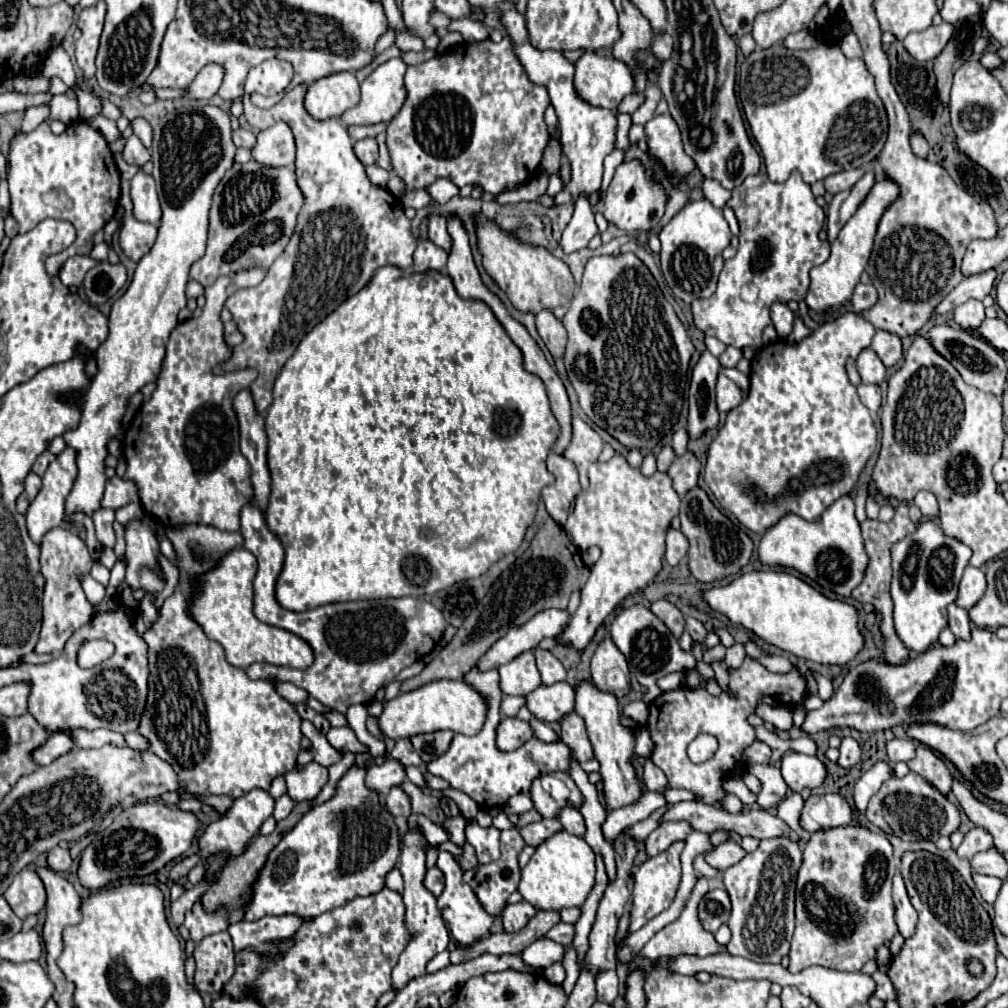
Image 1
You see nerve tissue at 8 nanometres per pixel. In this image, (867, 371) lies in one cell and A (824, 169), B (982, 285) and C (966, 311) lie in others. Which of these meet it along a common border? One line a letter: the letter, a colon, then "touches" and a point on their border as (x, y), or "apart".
A: apart
B: apart
C: apart

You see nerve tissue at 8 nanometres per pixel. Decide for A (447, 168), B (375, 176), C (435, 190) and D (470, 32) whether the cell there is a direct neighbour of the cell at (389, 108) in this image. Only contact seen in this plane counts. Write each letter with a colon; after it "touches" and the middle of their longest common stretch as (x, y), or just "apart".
A: touches (404, 98)
B: apart
C: apart
D: apart

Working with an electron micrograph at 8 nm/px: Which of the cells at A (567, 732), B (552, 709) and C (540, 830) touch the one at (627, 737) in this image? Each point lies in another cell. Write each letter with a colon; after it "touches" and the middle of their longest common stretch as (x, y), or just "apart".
A: touches (586, 732)
B: touches (574, 699)
C: apart

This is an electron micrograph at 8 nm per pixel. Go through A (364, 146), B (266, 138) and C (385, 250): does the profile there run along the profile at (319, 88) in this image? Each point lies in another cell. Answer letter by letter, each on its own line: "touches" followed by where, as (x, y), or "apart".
A: apart
B: apart
C: touches (310, 113)

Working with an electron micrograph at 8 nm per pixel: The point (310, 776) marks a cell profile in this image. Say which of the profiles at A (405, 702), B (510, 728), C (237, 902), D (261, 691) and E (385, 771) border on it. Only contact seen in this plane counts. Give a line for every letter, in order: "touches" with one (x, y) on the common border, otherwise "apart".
A: apart
B: apart
C: touches (304, 800)
D: touches (290, 770)
E: apart

